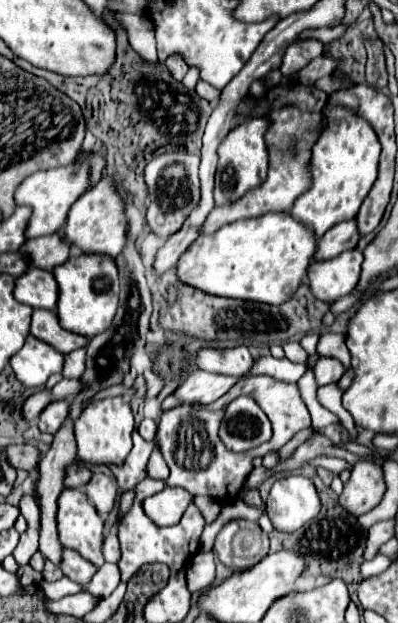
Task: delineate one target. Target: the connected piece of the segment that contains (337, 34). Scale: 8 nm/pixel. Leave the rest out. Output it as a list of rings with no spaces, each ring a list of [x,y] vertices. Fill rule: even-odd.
[[[340,24],[337,27],[322,27],[321,29],[305,30],[301,35],[299,35],[299,39],[308,39],[313,37],[323,41],[323,43],[328,43],[340,38],[346,29],[347,25]]]

